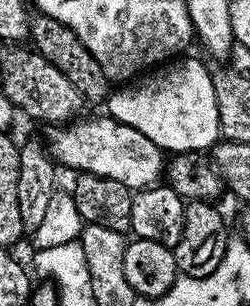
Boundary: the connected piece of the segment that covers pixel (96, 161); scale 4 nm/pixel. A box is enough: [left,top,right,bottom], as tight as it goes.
[48,118,164,189]

